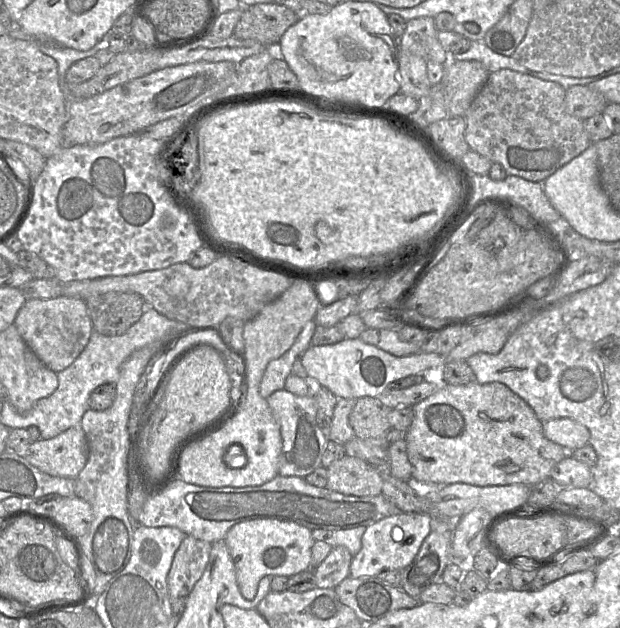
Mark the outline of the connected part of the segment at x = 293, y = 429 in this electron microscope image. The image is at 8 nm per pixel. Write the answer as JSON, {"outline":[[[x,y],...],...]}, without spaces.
{"outline":[[[284,389],[273,392],[266,398],[268,405],[280,425],[282,450],[279,457],[278,474],[305,478],[322,466],[327,436],[317,422],[317,405],[313,396],[297,396]]]}

